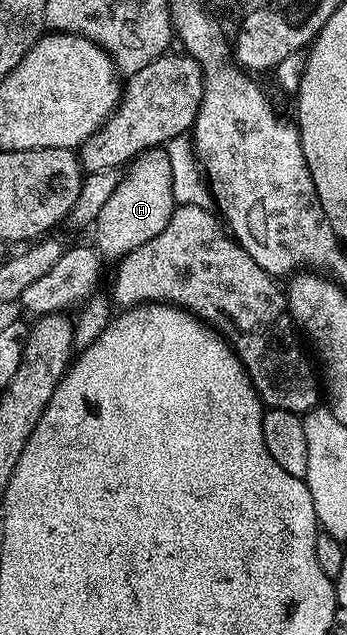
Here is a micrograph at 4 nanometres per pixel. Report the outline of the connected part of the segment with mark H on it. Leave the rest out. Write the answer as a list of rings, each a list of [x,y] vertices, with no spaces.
[[[146,154],[139,157],[130,167],[130,172],[126,172],[121,183],[118,184],[116,190],[112,192],[112,197],[108,198],[107,202],[104,202],[104,206],[101,207],[100,214],[94,218],[94,225],[96,224],[96,242],[94,242],[97,251],[105,258],[112,258],[112,260],[121,259],[127,253],[131,252],[136,246],[142,245],[144,242],[150,241],[160,234],[161,230],[164,230],[165,226],[168,224],[171,218],[171,214],[174,212],[176,207],[176,201],[174,195],[172,194],[172,178],[171,178],[171,162],[167,155],[162,154],[162,156],[150,156],[154,154]]]

